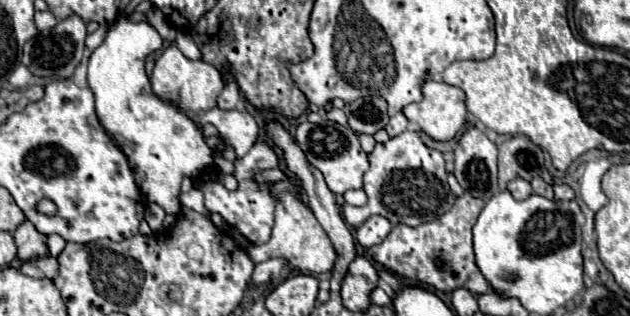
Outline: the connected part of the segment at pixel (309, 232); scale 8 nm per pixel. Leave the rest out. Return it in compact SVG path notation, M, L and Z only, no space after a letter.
M281 179L281 181L273 183L271 193L277 199L273 235L263 245L249 245L247 247L249 257L255 263L267 261L271 257L285 257L289 261L291 269L297 269L297 271L303 271L303 273L325 273L325 271L331 271L335 261L337 261L337 251L335 251L329 235L319 225L317 217L309 209L309 205L303 203L303 199L299 197L297 187L289 179Z

